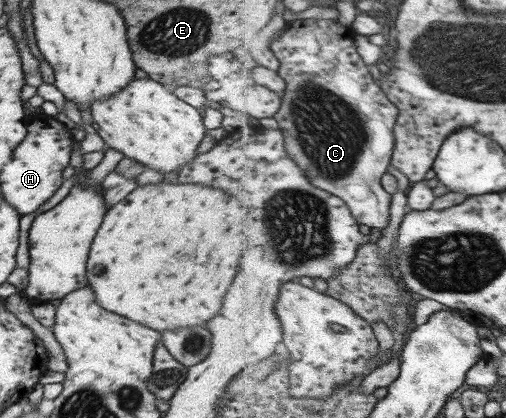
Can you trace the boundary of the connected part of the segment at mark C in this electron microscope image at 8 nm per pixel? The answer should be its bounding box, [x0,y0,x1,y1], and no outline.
[271,18,399,235]

